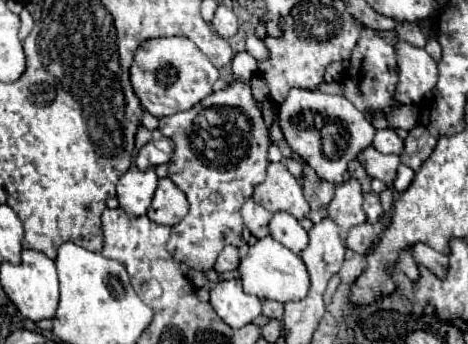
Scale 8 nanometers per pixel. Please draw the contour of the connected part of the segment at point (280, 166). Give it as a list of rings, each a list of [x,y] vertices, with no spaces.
[[[283,162],[267,166],[267,178],[255,186],[253,200],[263,204],[269,212],[285,210],[297,220],[303,220],[309,214],[309,204],[303,196],[299,180],[291,176]]]

